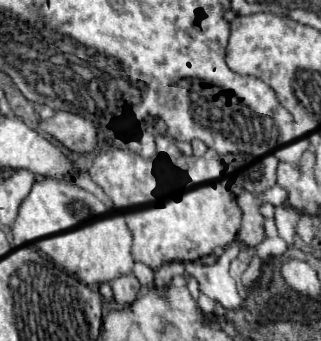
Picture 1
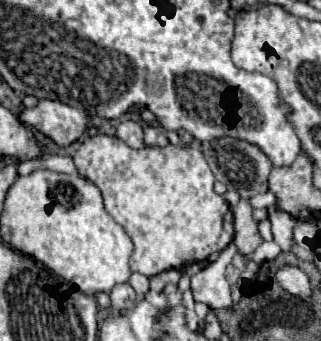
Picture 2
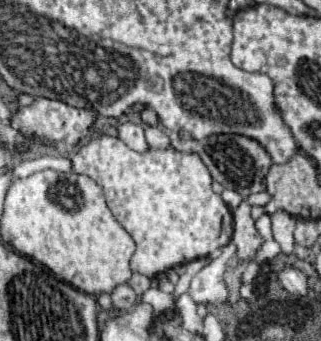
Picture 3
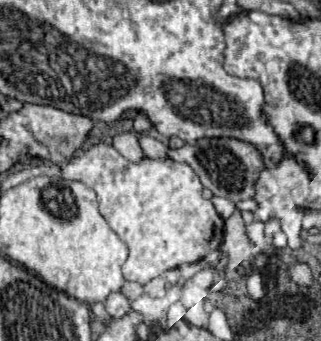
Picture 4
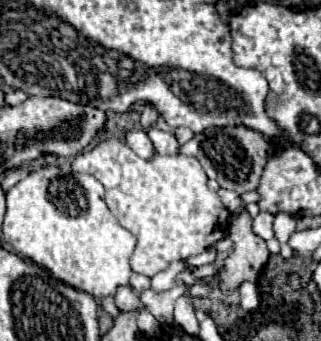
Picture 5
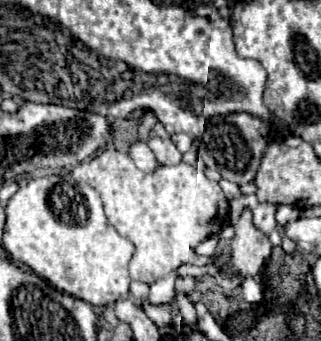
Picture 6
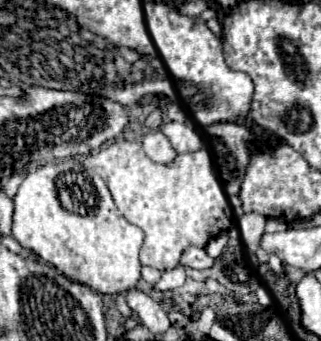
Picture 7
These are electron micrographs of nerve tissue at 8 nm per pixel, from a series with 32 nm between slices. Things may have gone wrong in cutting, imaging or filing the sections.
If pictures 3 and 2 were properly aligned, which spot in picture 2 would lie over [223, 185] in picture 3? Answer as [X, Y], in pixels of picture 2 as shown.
[223, 185]

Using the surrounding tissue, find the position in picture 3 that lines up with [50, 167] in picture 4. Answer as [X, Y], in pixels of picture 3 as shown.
[57, 160]

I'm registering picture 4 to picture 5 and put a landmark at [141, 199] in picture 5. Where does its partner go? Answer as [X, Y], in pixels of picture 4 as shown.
[134, 206]

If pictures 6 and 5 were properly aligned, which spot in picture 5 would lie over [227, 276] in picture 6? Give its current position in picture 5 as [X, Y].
[226, 284]

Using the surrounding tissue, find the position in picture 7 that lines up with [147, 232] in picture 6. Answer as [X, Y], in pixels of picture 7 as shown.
[156, 220]

